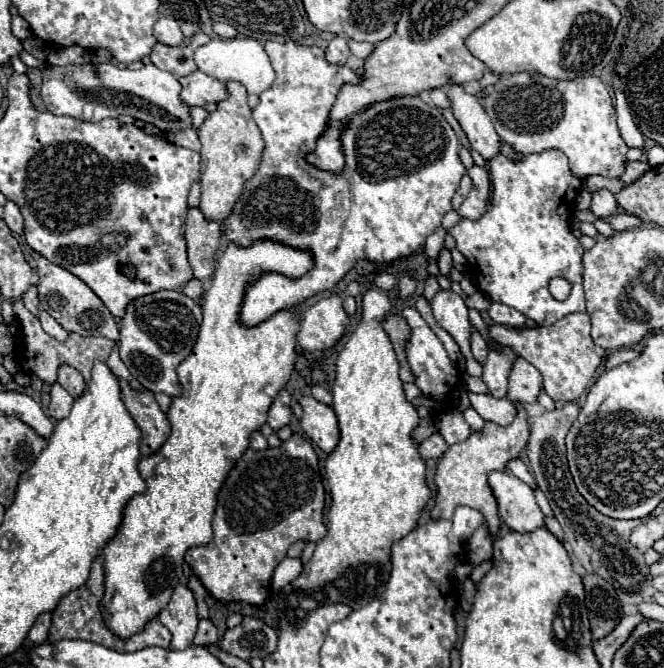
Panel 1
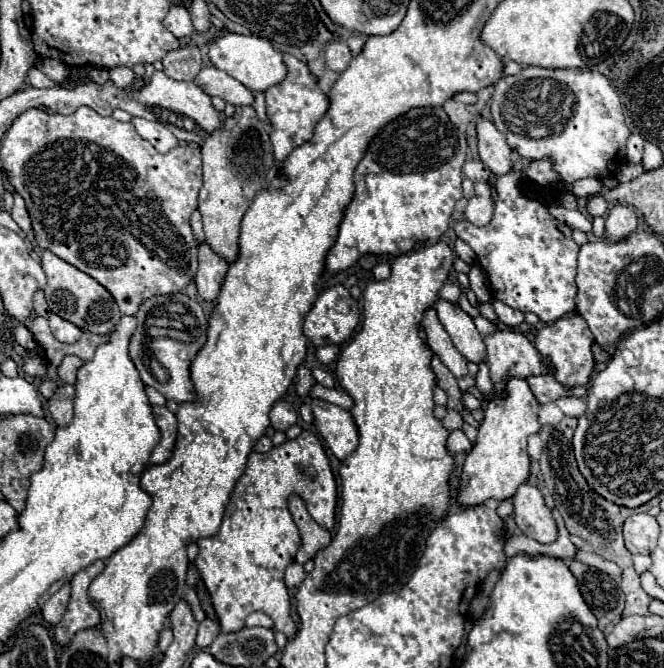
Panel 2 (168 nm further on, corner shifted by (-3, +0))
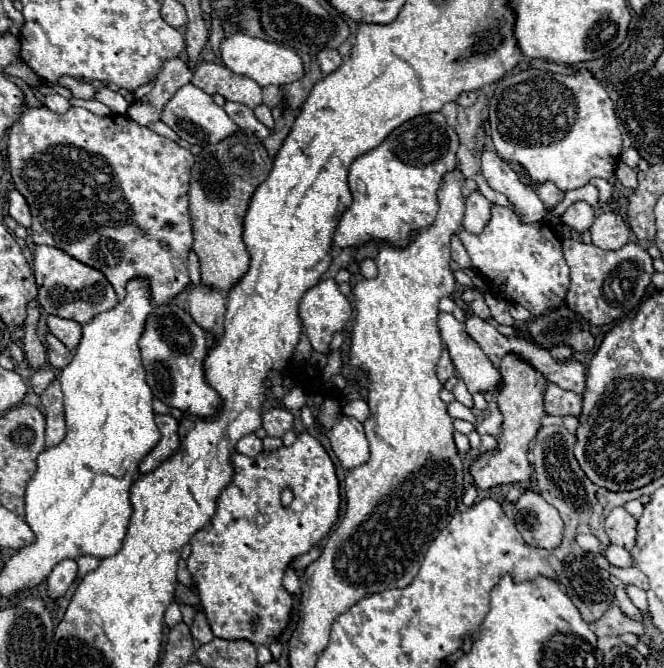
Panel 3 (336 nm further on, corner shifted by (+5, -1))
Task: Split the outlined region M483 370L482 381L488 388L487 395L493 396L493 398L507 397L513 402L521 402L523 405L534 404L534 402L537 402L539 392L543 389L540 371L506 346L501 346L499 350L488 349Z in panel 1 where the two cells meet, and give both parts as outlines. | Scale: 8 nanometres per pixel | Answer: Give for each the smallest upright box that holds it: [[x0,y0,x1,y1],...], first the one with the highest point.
[[482,346,517,399],[507,356,543,405]]

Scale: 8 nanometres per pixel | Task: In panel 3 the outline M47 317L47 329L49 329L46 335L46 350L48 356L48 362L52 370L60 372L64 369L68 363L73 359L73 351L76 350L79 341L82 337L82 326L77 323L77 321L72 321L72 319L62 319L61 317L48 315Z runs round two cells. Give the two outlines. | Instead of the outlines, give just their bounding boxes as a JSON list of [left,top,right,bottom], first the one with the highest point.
[[47,315,82,351],[46,333,73,372]]

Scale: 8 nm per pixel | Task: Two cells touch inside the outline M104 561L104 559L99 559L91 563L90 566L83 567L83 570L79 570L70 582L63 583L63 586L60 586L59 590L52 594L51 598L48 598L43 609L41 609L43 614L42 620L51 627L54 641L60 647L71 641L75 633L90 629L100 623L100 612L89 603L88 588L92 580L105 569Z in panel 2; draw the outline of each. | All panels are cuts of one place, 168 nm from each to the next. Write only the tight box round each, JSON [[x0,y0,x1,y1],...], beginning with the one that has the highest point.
[[53,559,105,646],[42,582,71,629]]

